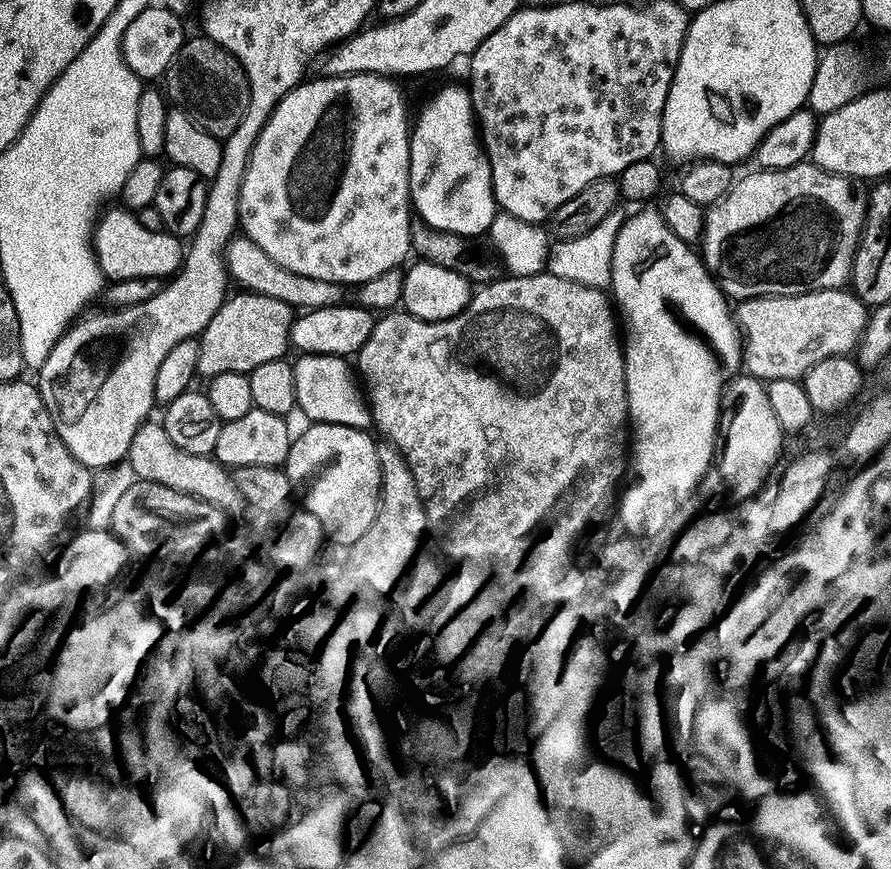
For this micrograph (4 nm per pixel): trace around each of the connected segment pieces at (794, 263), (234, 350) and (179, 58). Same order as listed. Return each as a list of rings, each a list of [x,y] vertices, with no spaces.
[[[811,162],[795,164],[786,170],[755,171],[749,176],[742,177],[741,180],[739,177],[726,195],[704,213],[702,259],[708,267],[708,273],[716,280],[716,285],[723,290],[725,296],[736,302],[749,300],[755,296],[793,296],[803,292],[817,292],[823,288],[844,288],[849,283],[852,274],[852,260],[856,257],[856,249],[864,231],[866,200],[863,195],[859,196],[856,193],[857,185],[849,177],[827,172]]]
[[[243,291],[229,295],[198,337],[197,373],[211,378],[220,373],[247,375],[262,363],[287,357],[292,339],[294,309],[281,299]]]
[[[205,36],[185,41],[165,72],[165,82],[167,99],[219,140],[234,132],[249,104],[249,82],[244,67],[224,47]]]

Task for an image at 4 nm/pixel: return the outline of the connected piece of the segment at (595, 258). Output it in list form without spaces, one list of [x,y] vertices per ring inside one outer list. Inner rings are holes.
[[[497,213],[492,220],[488,231],[488,238],[500,259],[505,264],[505,269],[513,276],[528,277],[548,270],[553,276],[568,278],[582,285],[592,288],[605,289],[611,285],[612,258],[614,238],[620,229],[622,220],[617,213],[607,215],[594,228],[585,235],[574,240],[557,243],[550,254],[549,233],[539,224],[522,222],[508,213]],[[550,254],[550,265],[547,264]]]

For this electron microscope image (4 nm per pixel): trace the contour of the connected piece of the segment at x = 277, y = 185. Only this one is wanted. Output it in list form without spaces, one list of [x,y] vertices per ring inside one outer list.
[[[355,72],[353,76],[320,76],[291,88],[278,102],[278,106],[268,115],[268,121],[258,134],[252,147],[250,162],[246,166],[246,174],[242,178],[240,191],[240,223],[243,235],[249,236],[278,266],[286,266],[286,270],[294,270],[294,274],[302,274],[306,278],[322,278],[322,282],[334,282],[345,286],[357,286],[378,278],[380,274],[391,268],[399,268],[404,264],[404,255],[409,255],[412,239],[413,213],[410,211],[410,186],[408,171],[410,170],[410,116],[408,120],[408,104],[404,101],[404,92],[396,85],[395,79],[375,72]]]

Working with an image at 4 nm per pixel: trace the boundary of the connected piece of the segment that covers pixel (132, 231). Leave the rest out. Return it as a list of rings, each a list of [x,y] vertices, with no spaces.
[[[117,206],[103,213],[94,225],[94,247],[100,271],[109,281],[171,277],[179,272],[185,249],[172,233],[146,230],[136,214],[123,206]]]

